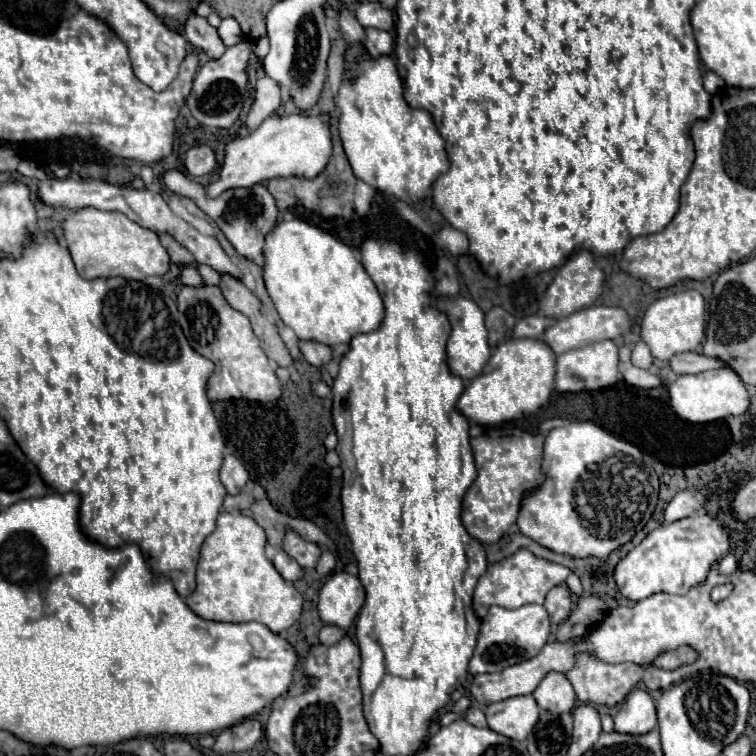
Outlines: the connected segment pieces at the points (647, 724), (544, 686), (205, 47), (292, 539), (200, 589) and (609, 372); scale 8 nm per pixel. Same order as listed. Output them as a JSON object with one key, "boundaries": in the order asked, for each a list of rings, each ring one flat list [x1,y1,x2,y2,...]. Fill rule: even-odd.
{"boundaries":[[[636,688,628,694,626,702,620,706,618,714,614,716,614,730,622,734,646,734,656,728,656,708,652,696]],[[550,672,544,676,544,680,538,684,538,688,532,692,534,700,542,710,548,712,572,712,576,704,574,688,560,672]],[[192,14,188,18,186,28,184,28,184,36,192,44,192,48,202,50,210,60,218,60,226,52,226,46,220,40,218,32,204,18,200,18,196,14]],[[288,528,284,532,282,540,282,550,294,558,302,568,314,568,320,556,320,548,308,540,304,540,294,528]],[[220,512,216,530,204,540,196,568,196,590,186,604,200,618,216,622,262,622,272,632,288,630,302,614,302,596,286,582,264,554,266,534,240,512]],[[612,340,588,344,578,350,564,352,556,358,556,390,558,392,584,392,614,386,618,382,618,346]]]}

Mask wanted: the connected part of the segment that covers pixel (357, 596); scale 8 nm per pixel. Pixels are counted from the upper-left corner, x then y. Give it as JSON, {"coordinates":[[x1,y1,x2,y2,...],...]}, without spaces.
{"coordinates":[[334,572,320,590,318,612,322,622,348,630,348,626,358,616,364,598,366,592,358,576,348,572]]}

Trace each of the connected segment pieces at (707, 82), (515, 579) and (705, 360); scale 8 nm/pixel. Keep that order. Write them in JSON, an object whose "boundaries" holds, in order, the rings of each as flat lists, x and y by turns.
{"boundaries":[[[706,72,706,76,704,76,704,88,706,88,710,94,718,92,718,88,722,88,722,86,724,86,724,80,722,80,718,74]],[[518,550,514,556,488,566,486,574,478,580,478,586,474,590,474,610,478,618,484,618,492,604,498,604,504,608,520,608,522,604,530,604,530,602,544,604,548,590,562,584,568,574,570,570,566,566,536,558,528,550]],[[682,352,682,354,670,358,670,370,678,376,698,374,698,372,714,370,714,368,722,368,722,366,726,366,722,360,708,358,708,356,702,356,702,354,694,354,694,352]]]}

